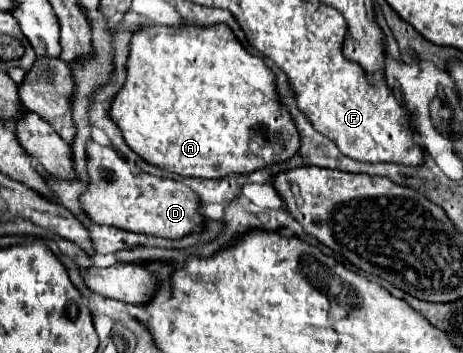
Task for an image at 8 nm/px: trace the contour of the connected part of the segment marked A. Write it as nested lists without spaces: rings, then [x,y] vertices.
[[[184,21],[178,27],[166,27],[166,25],[148,25],[132,33],[130,45],[128,45],[128,65],[126,65],[126,83],[116,93],[116,97],[110,103],[108,117],[116,123],[116,127],[122,131],[122,137],[126,145],[138,153],[142,159],[146,159],[152,165],[164,167],[172,173],[184,175],[184,177],[228,177],[230,173],[252,173],[260,167],[266,167],[274,161],[286,161],[292,157],[300,147],[300,137],[294,127],[294,121],[290,113],[278,103],[274,93],[274,73],[264,65],[264,61],[256,55],[250,55],[242,43],[236,39],[234,31],[226,23],[216,25],[192,25],[190,21]]]

